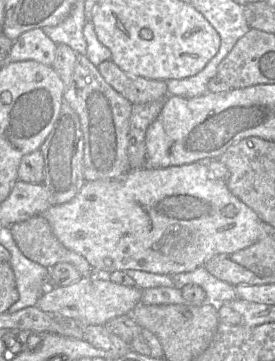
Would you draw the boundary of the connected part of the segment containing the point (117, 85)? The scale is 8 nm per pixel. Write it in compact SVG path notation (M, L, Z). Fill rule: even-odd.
M112 60L103 61L97 67L105 81L133 105L145 104L169 96L165 80L130 76Z

